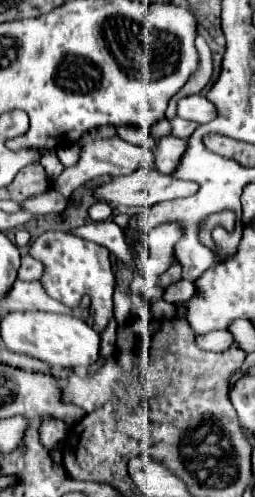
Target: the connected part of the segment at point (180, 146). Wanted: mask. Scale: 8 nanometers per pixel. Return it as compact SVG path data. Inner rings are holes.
M175 136L159 140L155 148L155 168L163 174L173 174L185 150L187 150L187 140L181 140Z

